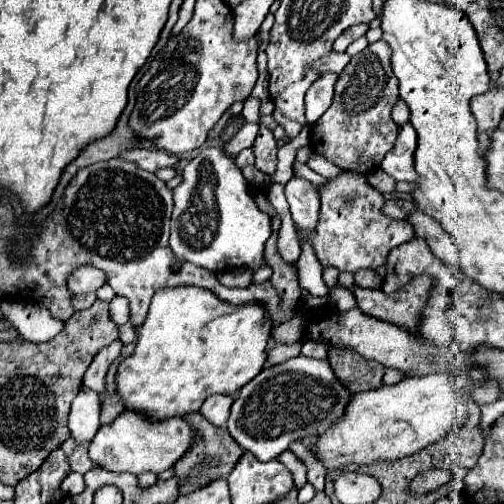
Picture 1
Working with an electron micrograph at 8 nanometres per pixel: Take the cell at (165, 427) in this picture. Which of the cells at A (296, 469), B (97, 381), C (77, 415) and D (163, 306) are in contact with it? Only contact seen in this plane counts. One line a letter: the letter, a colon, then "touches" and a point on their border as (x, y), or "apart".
A: apart
B: apart
C: touches (94, 434)
D: touches (152, 416)

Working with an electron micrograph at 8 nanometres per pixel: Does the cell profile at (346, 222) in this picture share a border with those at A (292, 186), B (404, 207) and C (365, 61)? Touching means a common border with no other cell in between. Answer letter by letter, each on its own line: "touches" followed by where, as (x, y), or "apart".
A: touches (318, 212)
B: touches (390, 216)
C: touches (354, 171)

